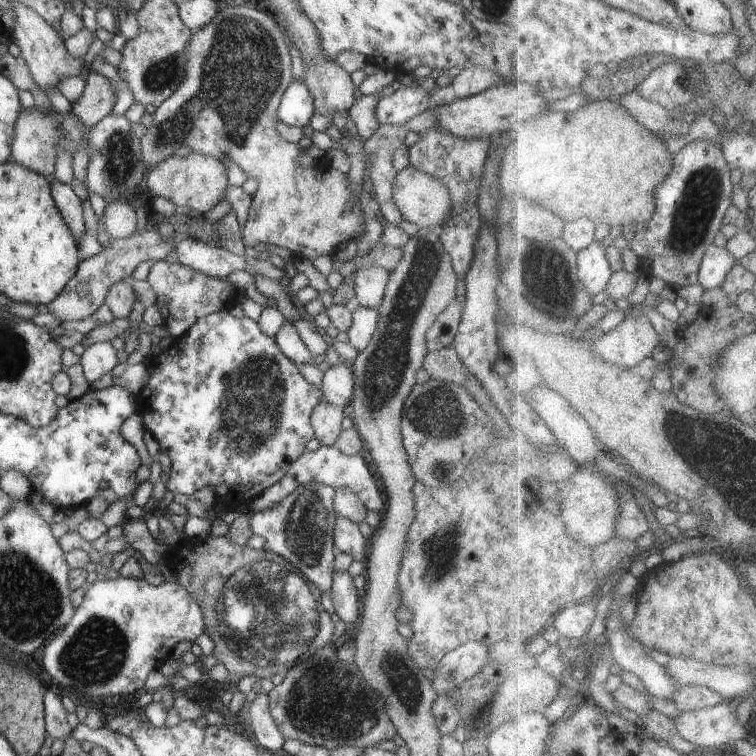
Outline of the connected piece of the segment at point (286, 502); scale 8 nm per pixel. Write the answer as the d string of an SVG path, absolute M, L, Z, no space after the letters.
M308 482L298 486L292 494L288 494L282 502L274 504L266 512L251 514L250 526L254 535L264 538L263 548L266 551L288 560L312 586L318 586L319 592L325 594L331 590L335 570L333 562L338 552L332 540L336 514L334 487Z

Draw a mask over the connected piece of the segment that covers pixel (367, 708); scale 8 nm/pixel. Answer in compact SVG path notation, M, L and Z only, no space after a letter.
M344 620L338 621L332 640L324 648L316 650L314 656L290 667L284 680L267 694L270 714L285 741L297 740L336 750L341 746L372 747L381 741L397 738L396 726L388 716L386 702L364 680L356 664L346 664L333 648L347 629Z

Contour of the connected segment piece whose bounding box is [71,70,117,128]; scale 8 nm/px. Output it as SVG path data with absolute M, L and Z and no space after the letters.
M92 70L88 74L84 94L80 96L80 100L71 103L71 108L82 120L82 124L91 128L112 112L116 97L117 92L113 82Z

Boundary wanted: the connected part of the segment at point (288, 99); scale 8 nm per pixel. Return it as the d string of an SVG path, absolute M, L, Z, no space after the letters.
M292 81L284 91L278 106L278 120L291 127L308 126L314 116L314 98L306 84Z

